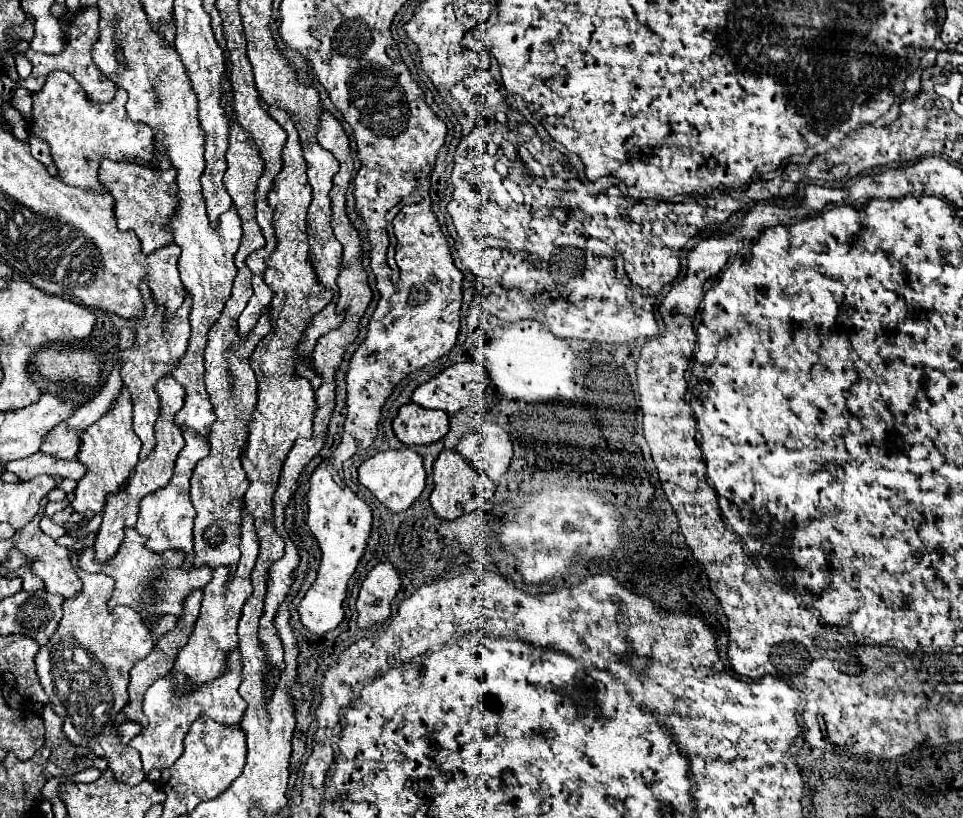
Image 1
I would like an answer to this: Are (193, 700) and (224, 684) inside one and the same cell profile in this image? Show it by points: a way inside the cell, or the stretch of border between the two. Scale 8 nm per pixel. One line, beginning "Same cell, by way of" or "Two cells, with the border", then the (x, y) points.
Same cell, by way of (210, 687), (218, 694)

